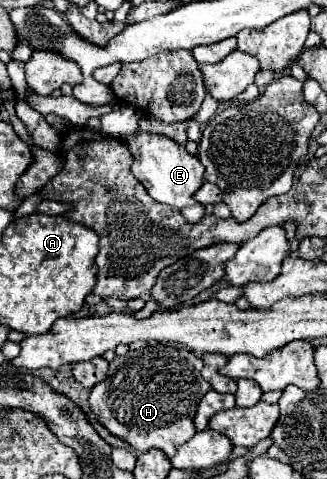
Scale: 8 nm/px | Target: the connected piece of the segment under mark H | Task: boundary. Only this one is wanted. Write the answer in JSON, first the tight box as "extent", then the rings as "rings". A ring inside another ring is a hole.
{"extent":[89,342,211,458],"rings":[[[151,342],[141,350],[129,350],[125,356],[115,356],[109,362],[107,378],[93,386],[89,406],[111,434],[129,442],[135,450],[147,452],[159,448],[171,458],[197,432],[193,424],[197,404],[211,390],[201,378],[201,368],[203,360],[191,350]]]}

